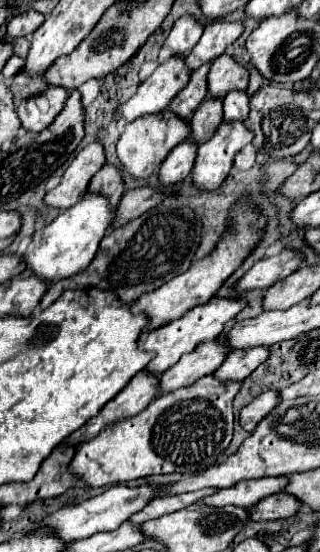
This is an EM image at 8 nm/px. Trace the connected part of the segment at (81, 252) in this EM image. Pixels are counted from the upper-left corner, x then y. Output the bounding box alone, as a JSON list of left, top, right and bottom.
[24,191,116,281]

